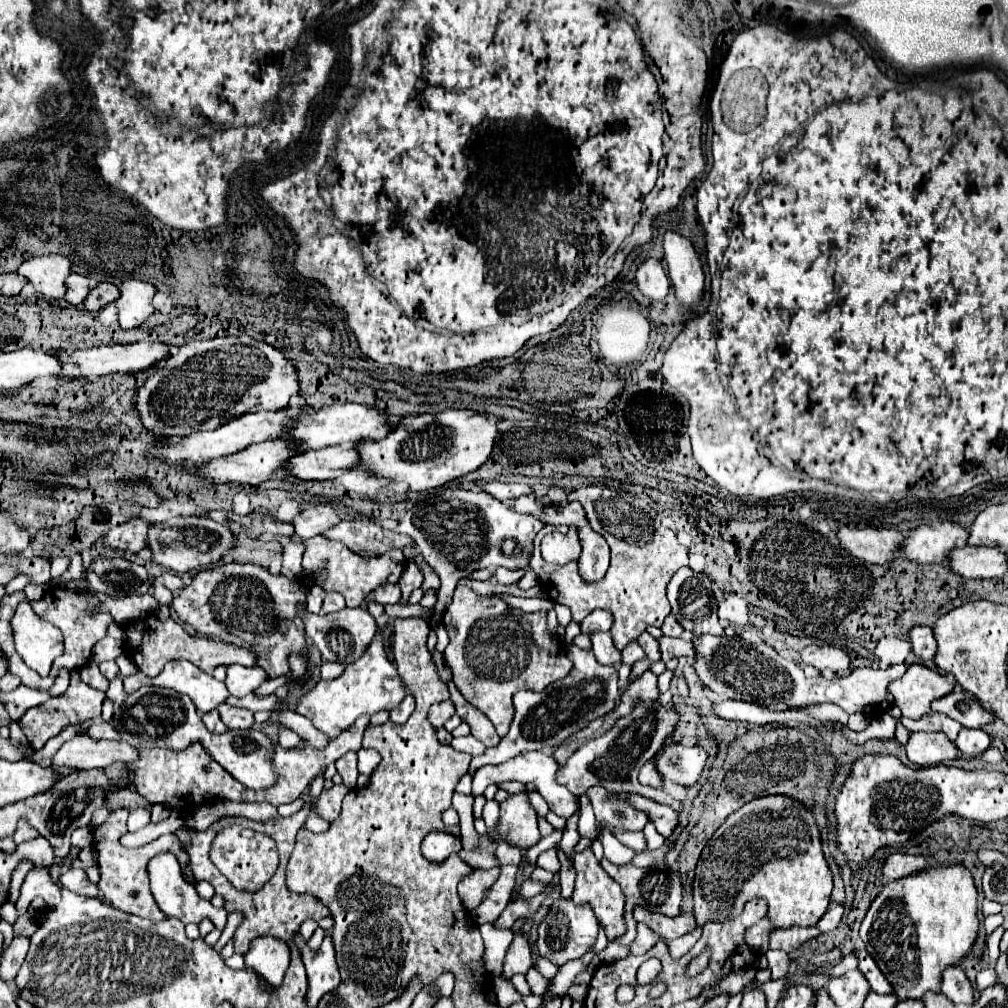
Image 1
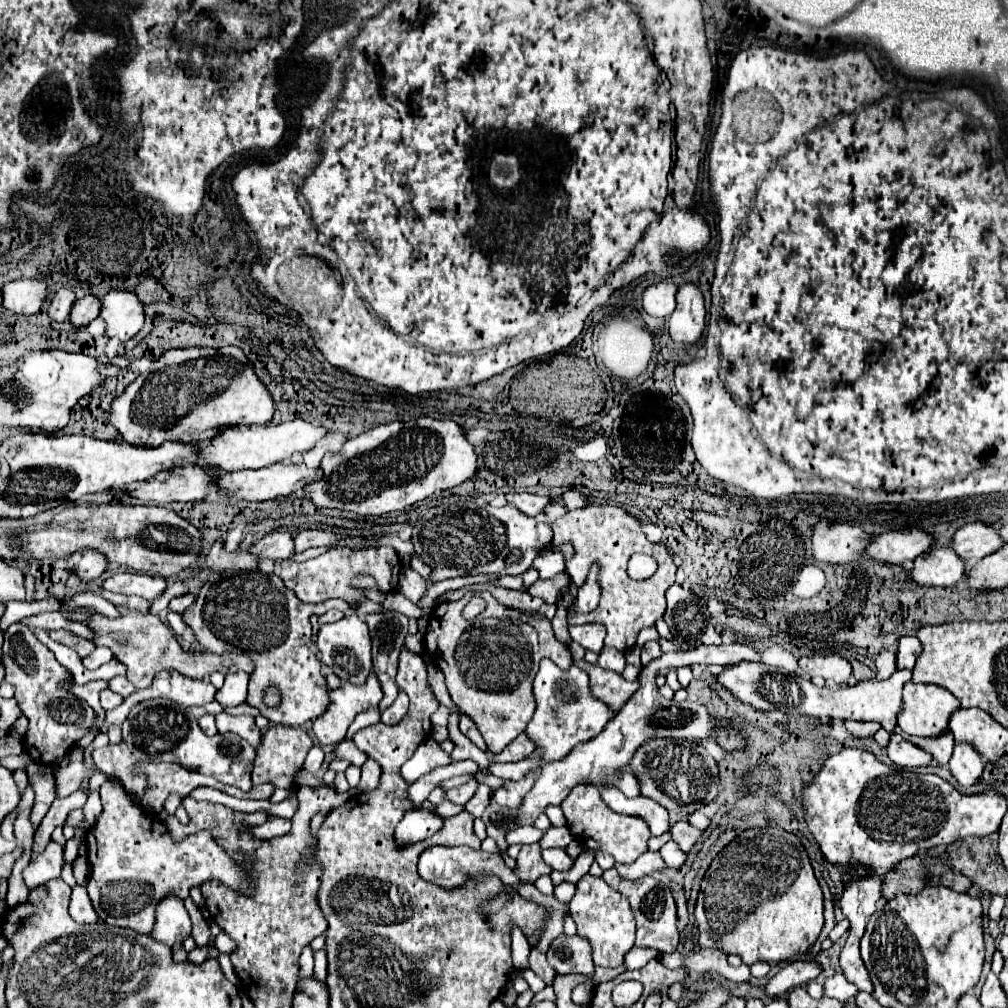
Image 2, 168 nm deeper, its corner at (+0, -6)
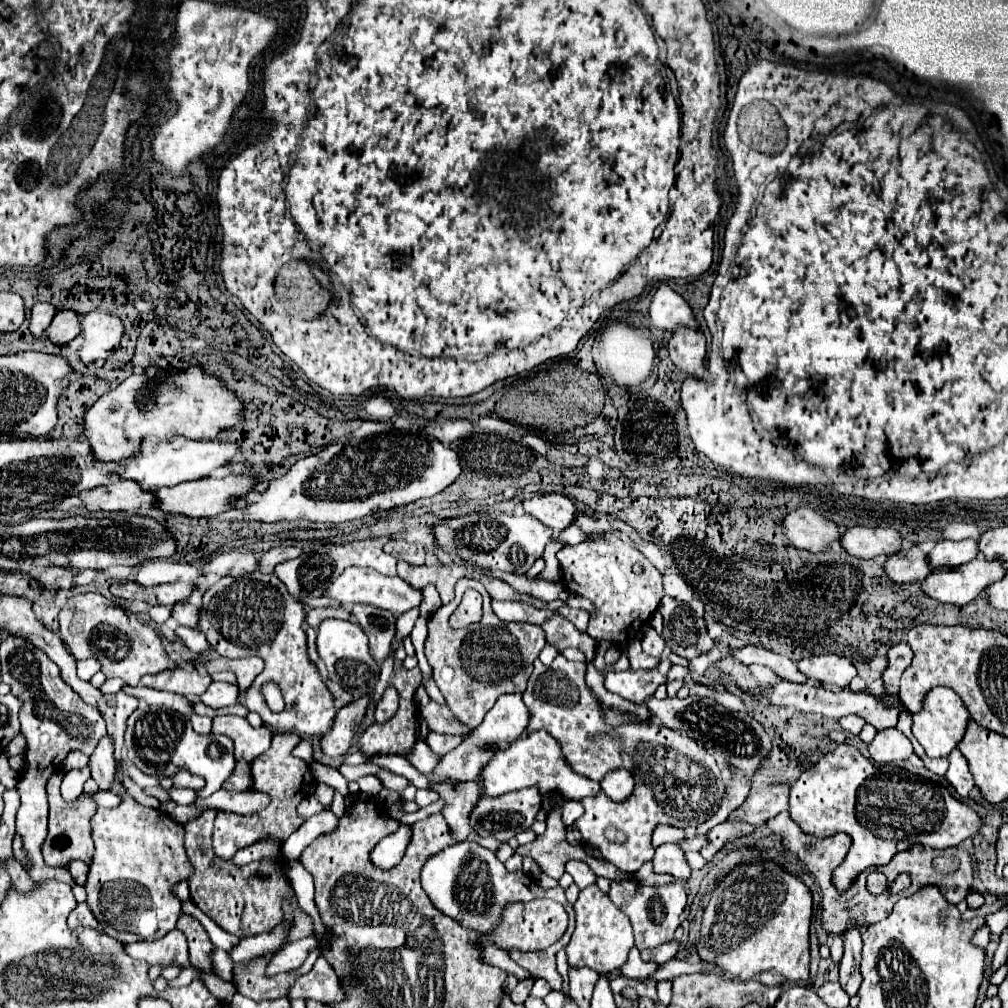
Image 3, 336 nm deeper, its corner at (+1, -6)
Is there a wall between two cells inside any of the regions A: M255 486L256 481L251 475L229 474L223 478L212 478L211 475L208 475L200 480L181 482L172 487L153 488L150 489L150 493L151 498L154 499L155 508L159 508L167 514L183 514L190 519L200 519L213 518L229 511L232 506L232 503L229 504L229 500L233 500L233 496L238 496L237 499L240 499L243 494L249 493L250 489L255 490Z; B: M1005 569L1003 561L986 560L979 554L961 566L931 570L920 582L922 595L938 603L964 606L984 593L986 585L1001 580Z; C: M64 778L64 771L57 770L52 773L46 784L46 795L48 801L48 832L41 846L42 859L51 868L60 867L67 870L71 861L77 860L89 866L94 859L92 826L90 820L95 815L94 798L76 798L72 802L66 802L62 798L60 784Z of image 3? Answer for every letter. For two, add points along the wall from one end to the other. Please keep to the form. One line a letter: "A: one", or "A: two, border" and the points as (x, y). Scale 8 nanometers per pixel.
A: one
B: one
C: one

